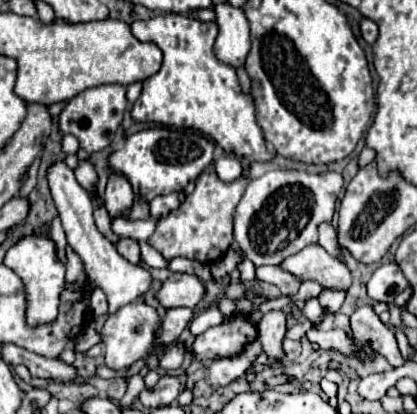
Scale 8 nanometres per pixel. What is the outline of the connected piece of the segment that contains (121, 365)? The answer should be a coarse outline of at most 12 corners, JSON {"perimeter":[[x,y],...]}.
{"perimeter":[[134,301],[108,315],[106,365],[114,371],[142,359],[160,317]]}

